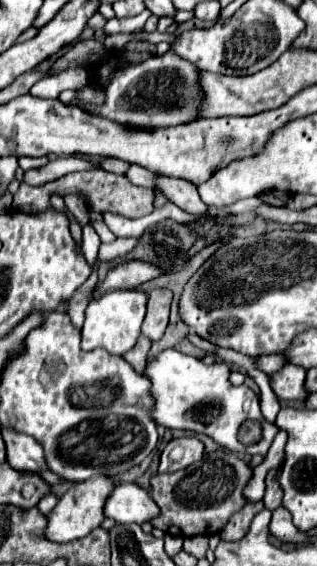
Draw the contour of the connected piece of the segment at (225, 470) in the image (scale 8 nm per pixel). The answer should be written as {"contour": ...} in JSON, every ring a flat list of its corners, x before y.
{"contour":[[217,450,205,454,199,462,187,466,185,470,151,476,151,496,161,510,161,514,151,520,153,528,173,536,217,534,229,516,247,504,243,498,243,488,251,474,253,470,247,462,239,460,229,450]]}

